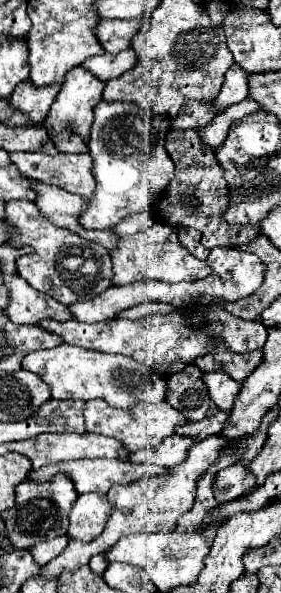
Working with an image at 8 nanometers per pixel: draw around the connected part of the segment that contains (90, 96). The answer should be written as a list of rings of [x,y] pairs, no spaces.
[[[82,66],[72,68],[50,108],[46,124],[54,130],[70,128],[88,142],[88,132],[94,120],[94,106],[102,100],[104,86],[106,84],[102,80]]]

